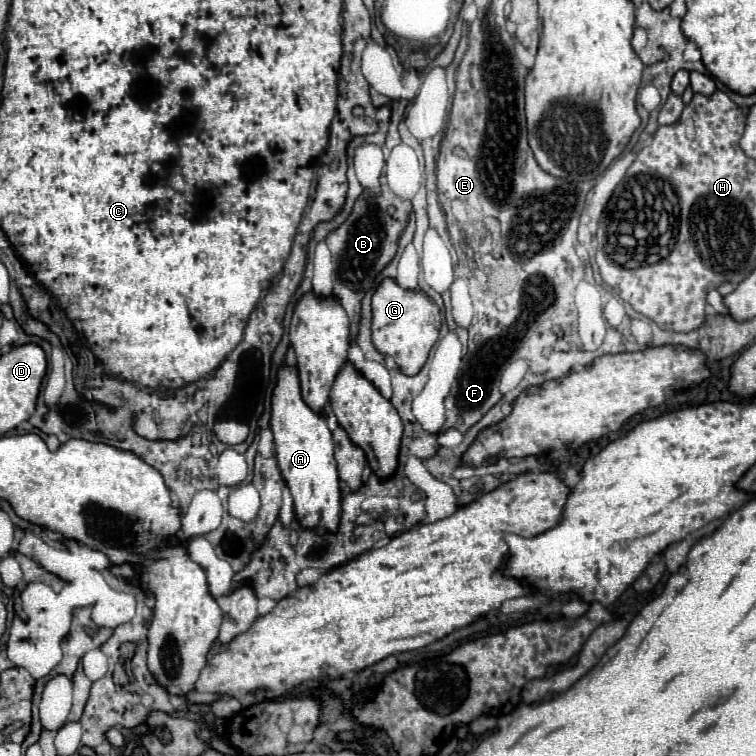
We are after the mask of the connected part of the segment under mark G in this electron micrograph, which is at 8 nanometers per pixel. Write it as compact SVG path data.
M384 280L372 296L372 344L382 356L390 356L406 376L416 376L428 360L440 334L440 310L420 290L404 290L394 280Z

